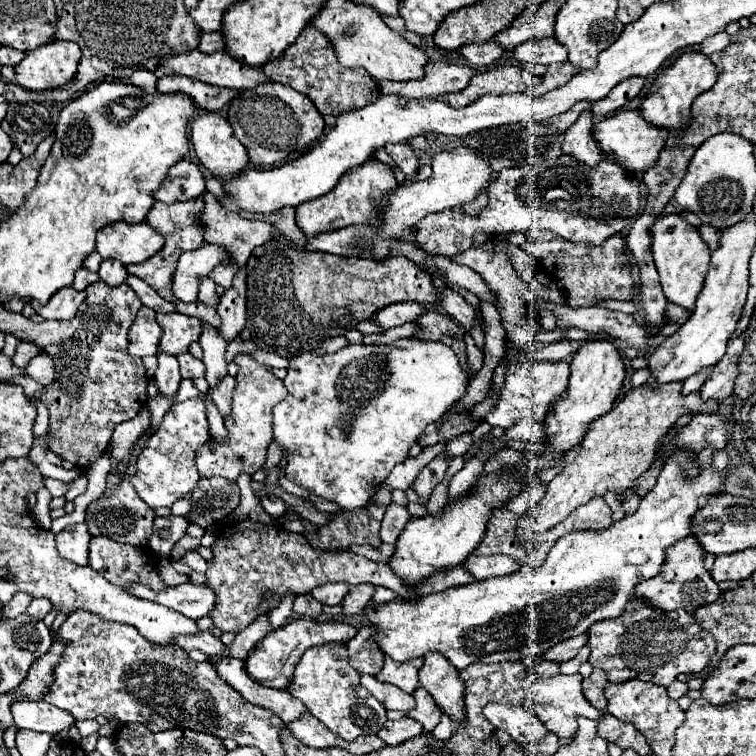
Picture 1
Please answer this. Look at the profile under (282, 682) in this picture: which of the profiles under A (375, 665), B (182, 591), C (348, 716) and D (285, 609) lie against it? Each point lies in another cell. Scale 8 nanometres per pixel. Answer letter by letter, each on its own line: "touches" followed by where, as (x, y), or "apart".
A: touches (352, 637)
B: apart
C: touches (306, 651)
D: touches (282, 625)

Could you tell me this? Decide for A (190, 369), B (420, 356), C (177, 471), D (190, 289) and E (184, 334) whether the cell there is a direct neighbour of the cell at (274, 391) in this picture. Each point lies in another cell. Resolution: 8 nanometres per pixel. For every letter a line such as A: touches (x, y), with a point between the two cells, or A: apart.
A: apart
B: touches (273, 408)
C: touches (196, 455)
D: apart
E: apart

